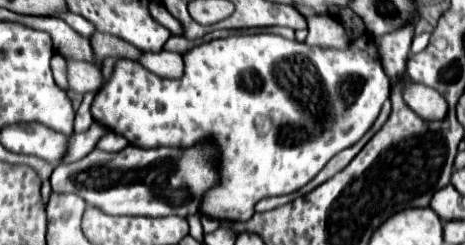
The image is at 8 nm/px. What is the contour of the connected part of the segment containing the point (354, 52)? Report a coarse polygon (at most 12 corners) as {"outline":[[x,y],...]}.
{"outline":[[234,33],[180,80],[116,64],[94,120],[220,146],[206,216],[246,222],[358,142],[374,40]]}

